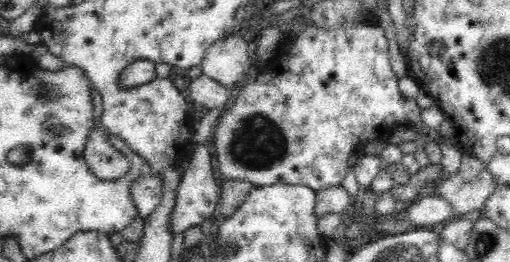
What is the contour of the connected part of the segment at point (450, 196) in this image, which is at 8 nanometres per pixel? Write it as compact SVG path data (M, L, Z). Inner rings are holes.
M462 153L460 167L427 188L426 193L443 199L451 208L451 220L481 214L494 187L494 180L484 164Z

